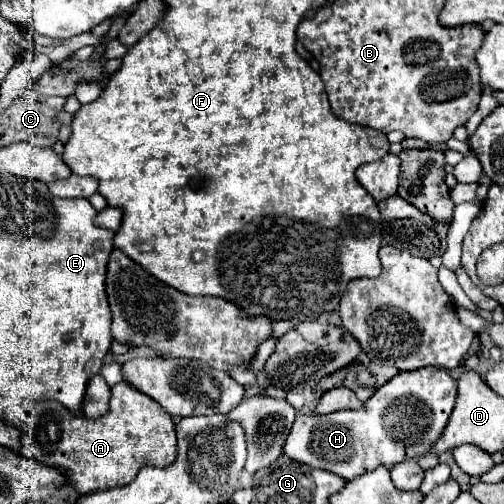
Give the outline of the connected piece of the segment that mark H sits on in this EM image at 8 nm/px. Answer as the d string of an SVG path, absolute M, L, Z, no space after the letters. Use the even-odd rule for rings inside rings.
M446 369L400 371L358 411L336 411L330 415L298 413L282 453L308 467L336 473L342 479L354 479L380 465L392 467L404 459L428 453L448 423L454 399L456 381Z

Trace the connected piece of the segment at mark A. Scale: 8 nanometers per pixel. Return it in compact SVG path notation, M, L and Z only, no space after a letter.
M120 381L110 387L110 409L98 419L70 413L58 401L36 401L22 429L22 453L42 465L66 471L80 493L94 493L128 485L144 465L168 467L176 457L176 431L172 417L136 387Z

